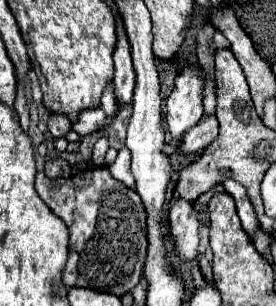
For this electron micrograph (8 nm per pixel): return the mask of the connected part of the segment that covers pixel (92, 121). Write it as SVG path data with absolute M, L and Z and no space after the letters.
M92 108L92 110L80 112L78 120L72 124L72 130L78 132L80 136L86 136L86 134L98 130L102 124L104 124L104 110L102 108Z

